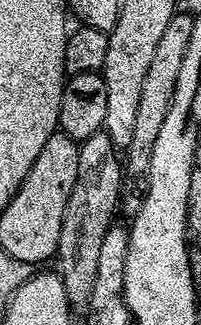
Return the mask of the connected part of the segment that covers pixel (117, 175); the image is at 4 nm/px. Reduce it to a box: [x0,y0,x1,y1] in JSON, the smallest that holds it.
[56,130,123,306]

